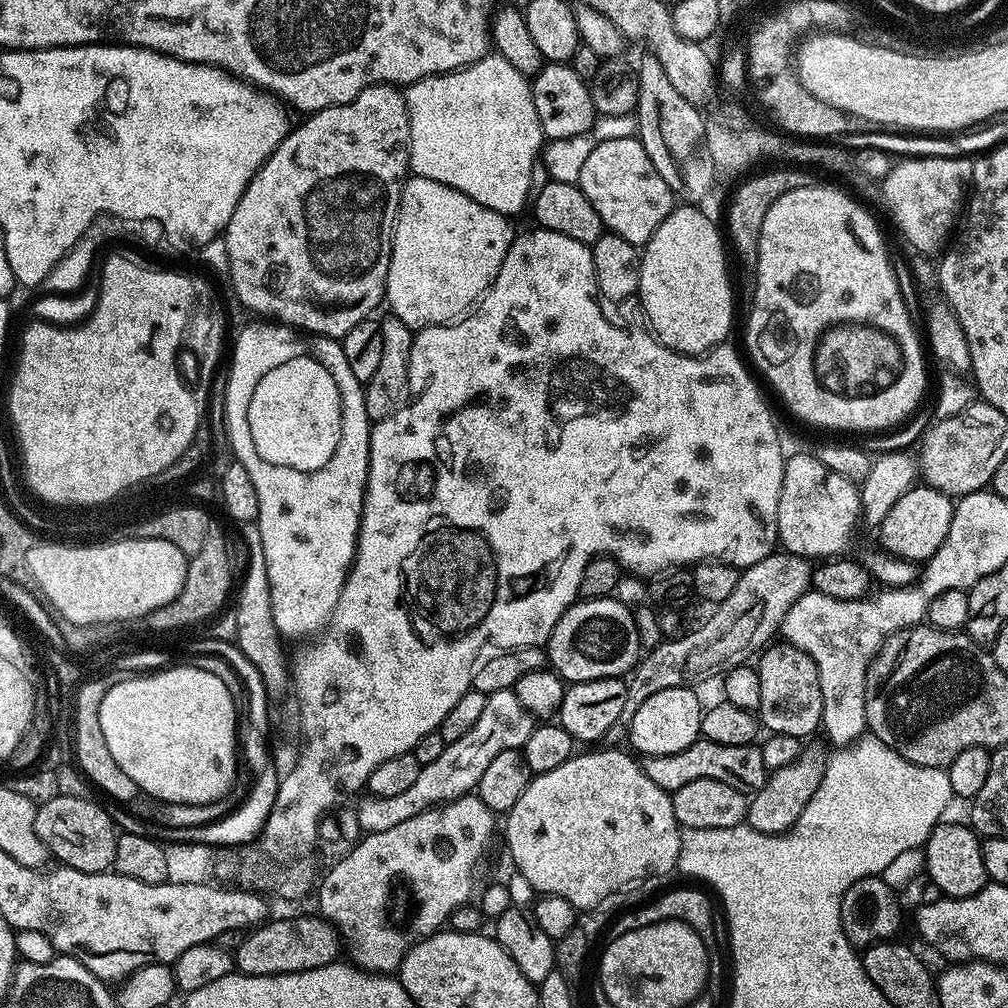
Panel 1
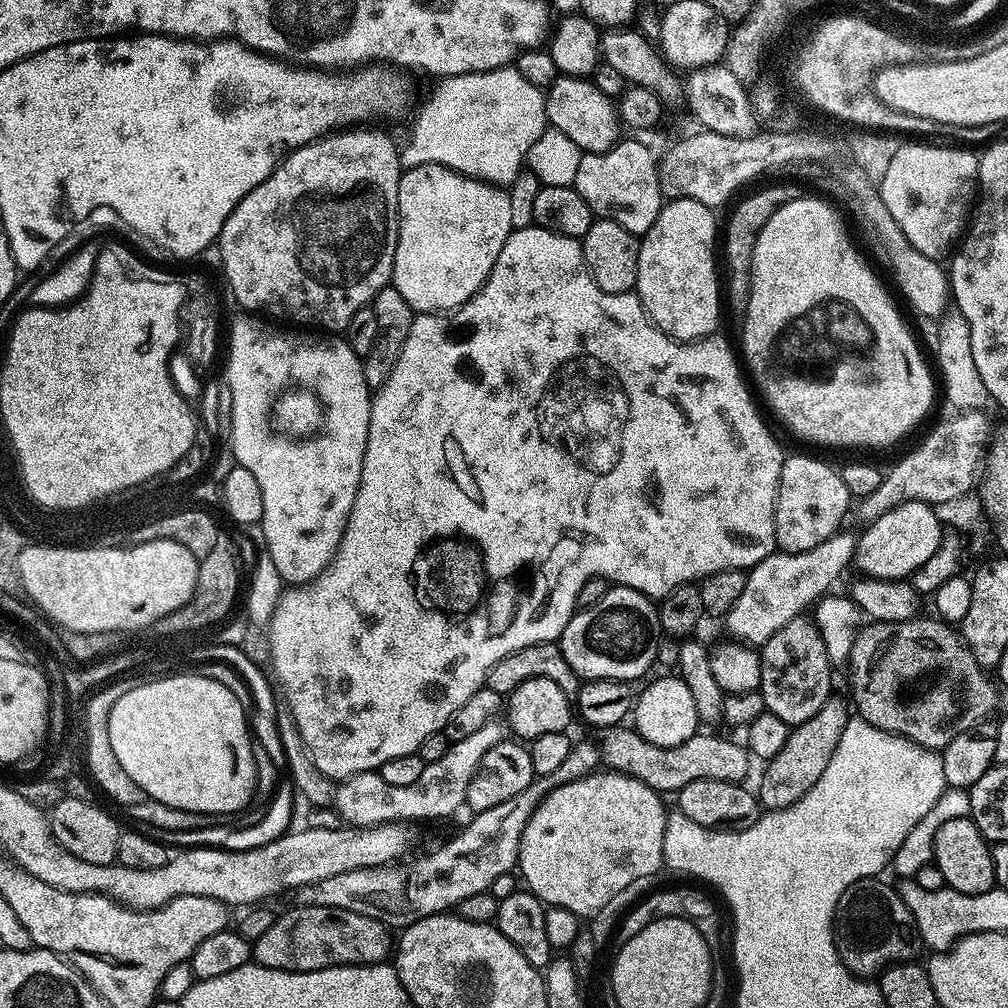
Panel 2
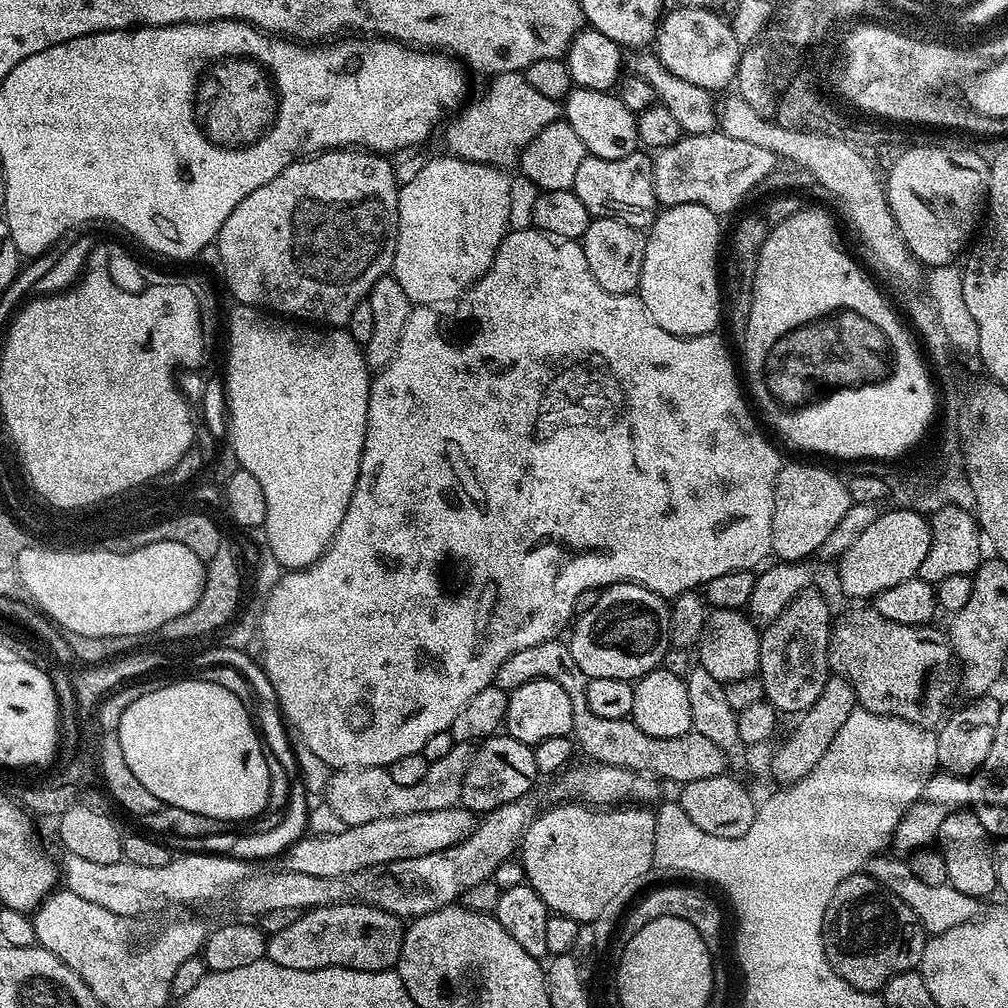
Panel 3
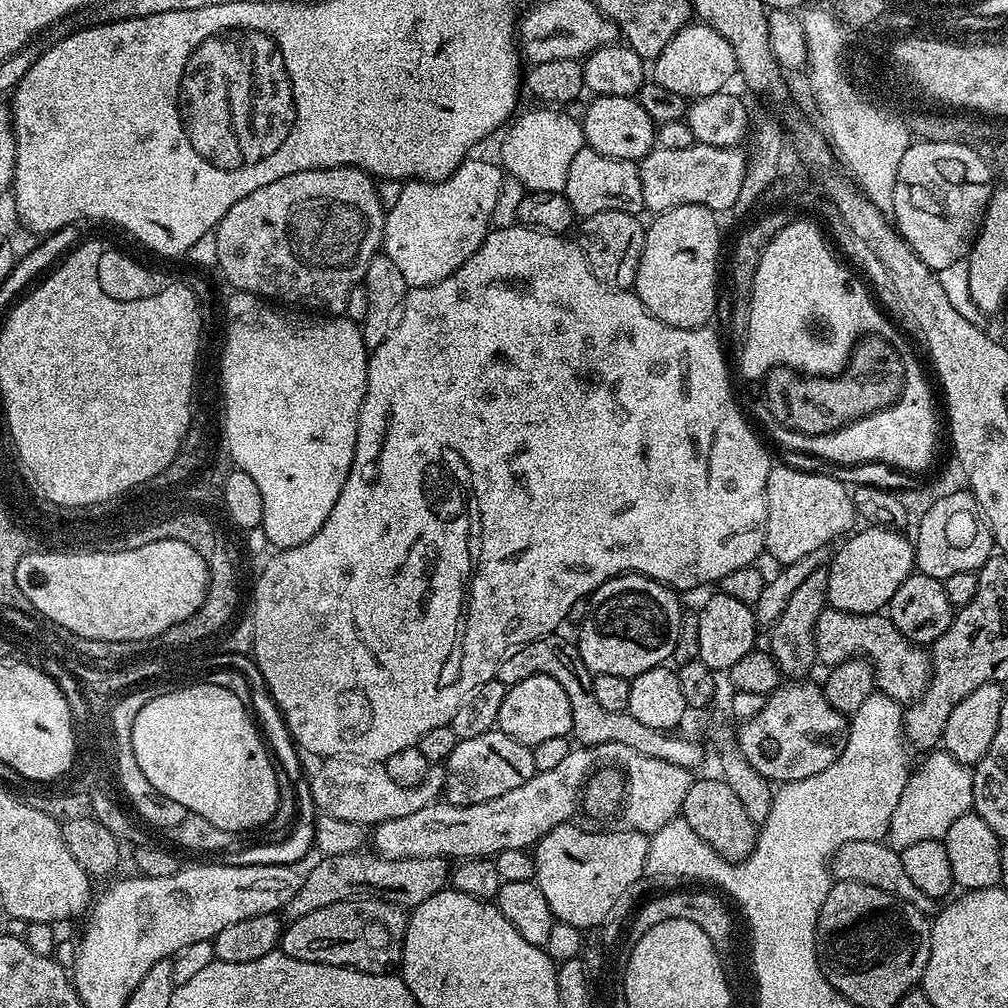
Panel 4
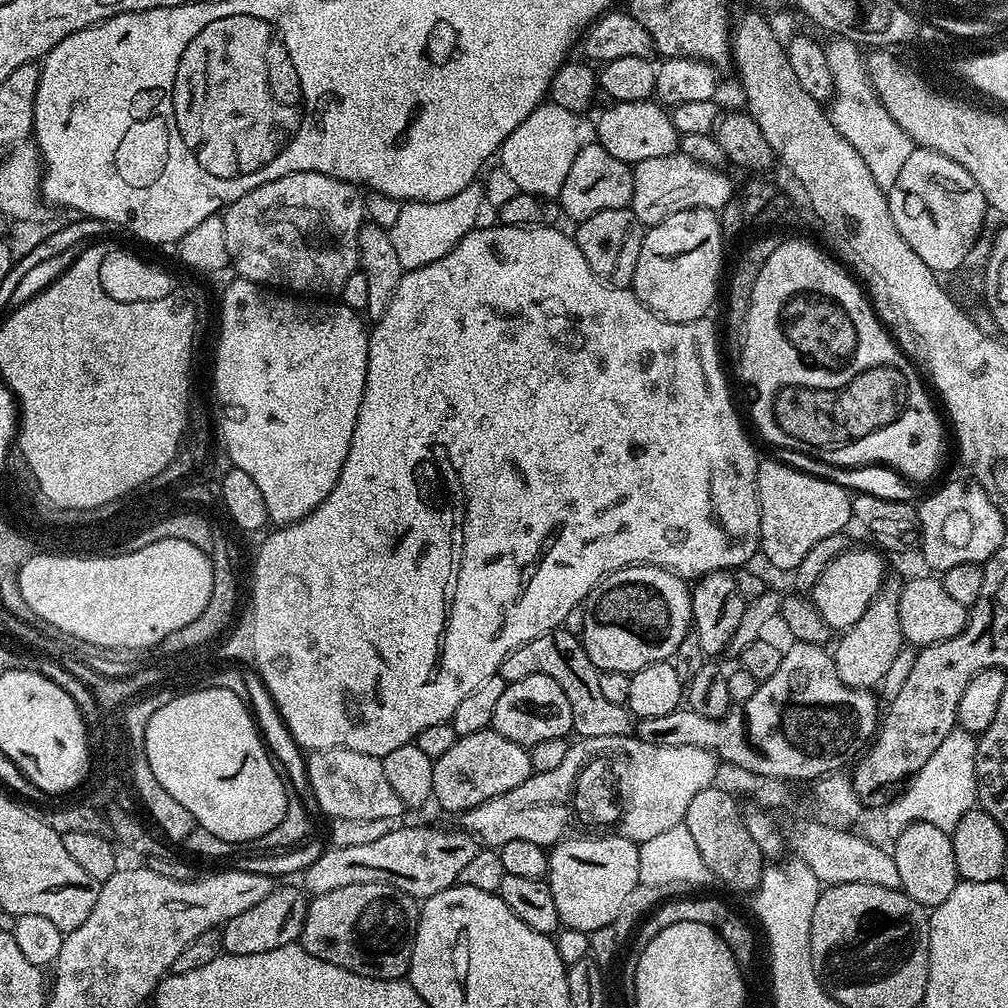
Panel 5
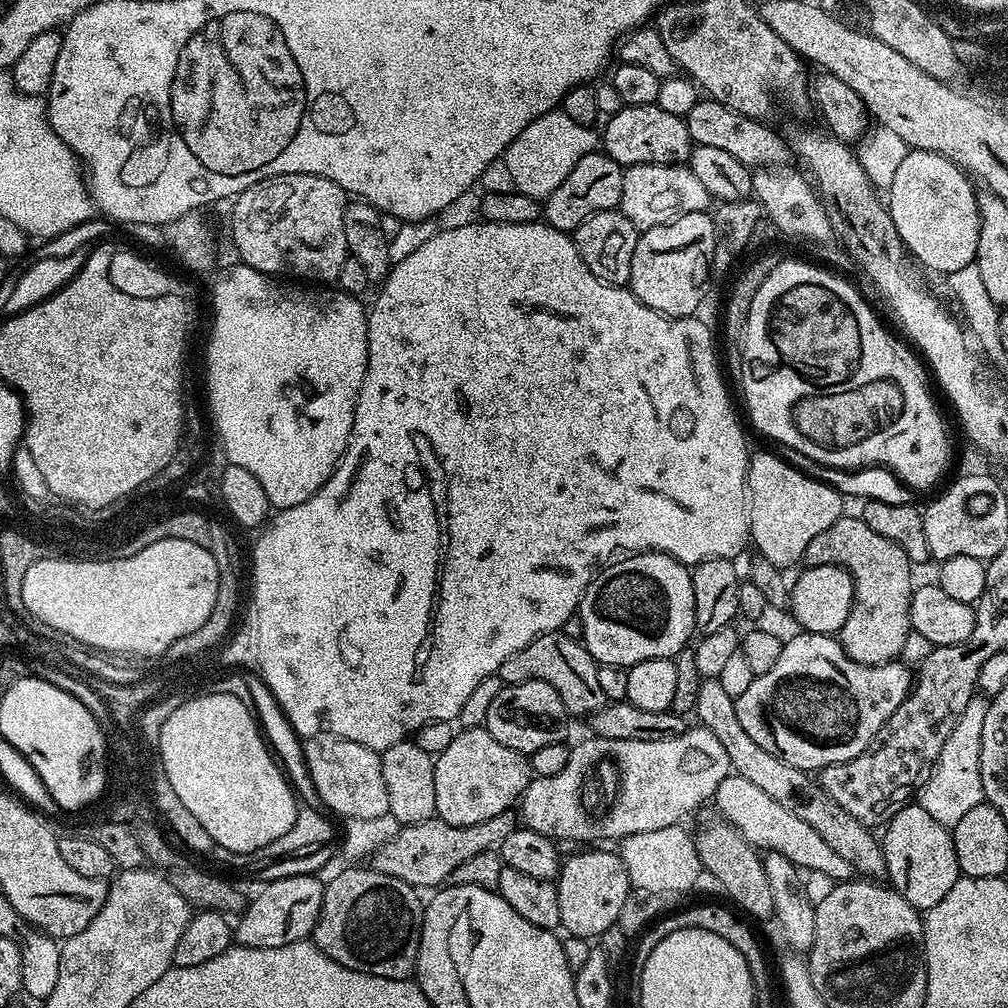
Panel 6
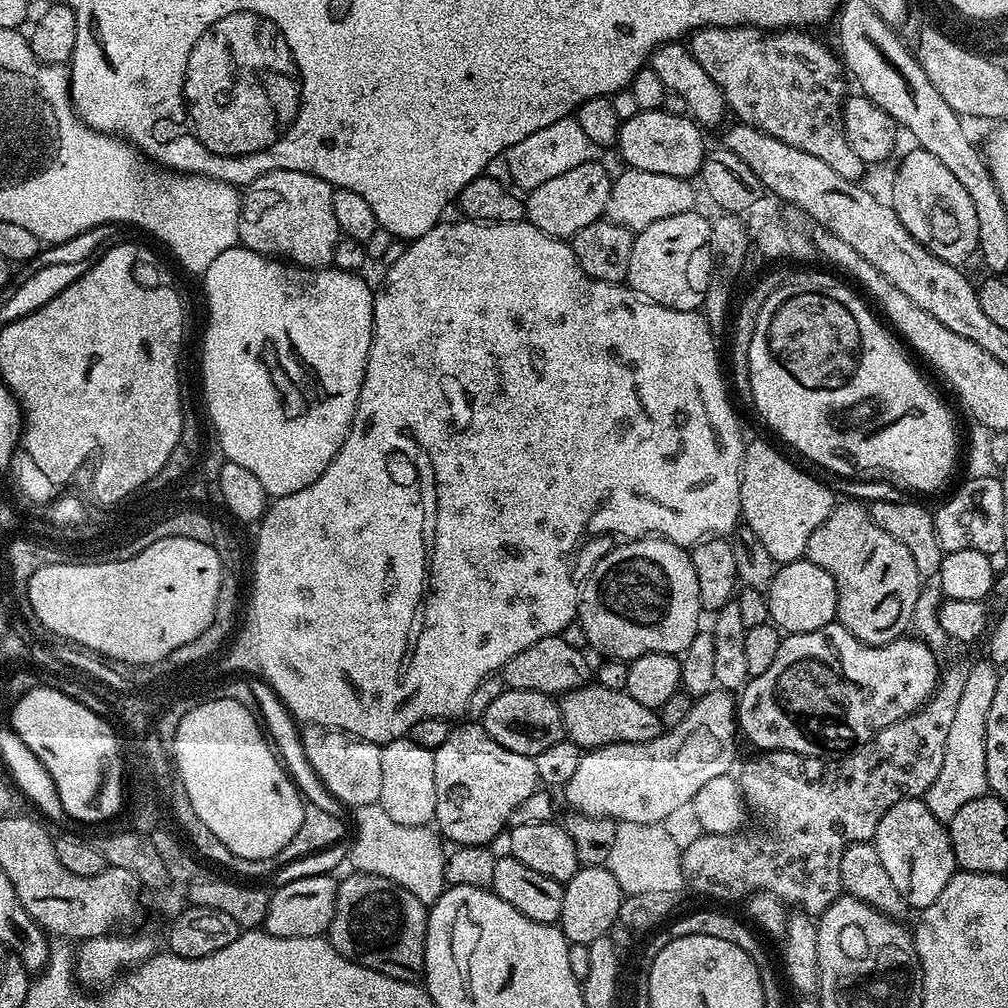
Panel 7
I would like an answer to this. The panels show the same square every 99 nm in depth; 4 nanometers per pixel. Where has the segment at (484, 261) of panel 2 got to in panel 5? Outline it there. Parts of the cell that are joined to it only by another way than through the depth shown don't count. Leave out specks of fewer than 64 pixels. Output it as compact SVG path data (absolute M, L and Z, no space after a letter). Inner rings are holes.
M474 182L466 186L454 198L442 198L442 202L422 202L409 200L399 205L400 213L390 223L390 235L394 242L394 250L398 253L398 262L407 270L421 268L430 262L438 262L466 234L477 227L480 216L480 207L485 207L484 189L479 183Z

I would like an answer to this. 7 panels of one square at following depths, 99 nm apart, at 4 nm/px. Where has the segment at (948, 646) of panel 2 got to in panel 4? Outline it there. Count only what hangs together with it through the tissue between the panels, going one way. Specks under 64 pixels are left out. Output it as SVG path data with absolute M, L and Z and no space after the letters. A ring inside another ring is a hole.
M826 606L820 611L814 646L821 665L835 666L853 658L867 660L876 674L876 688L901 702L917 700L927 690L932 676L929 653L921 645L907 640L884 614L850 614Z

